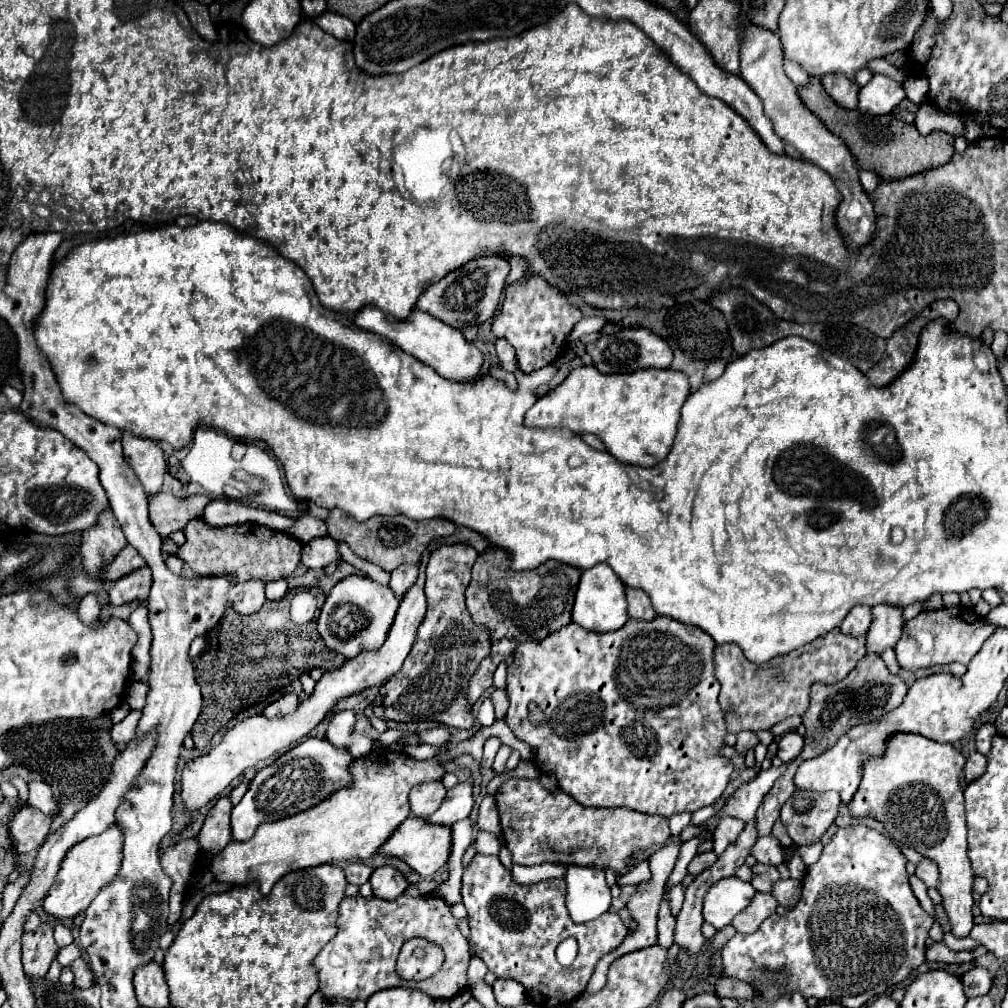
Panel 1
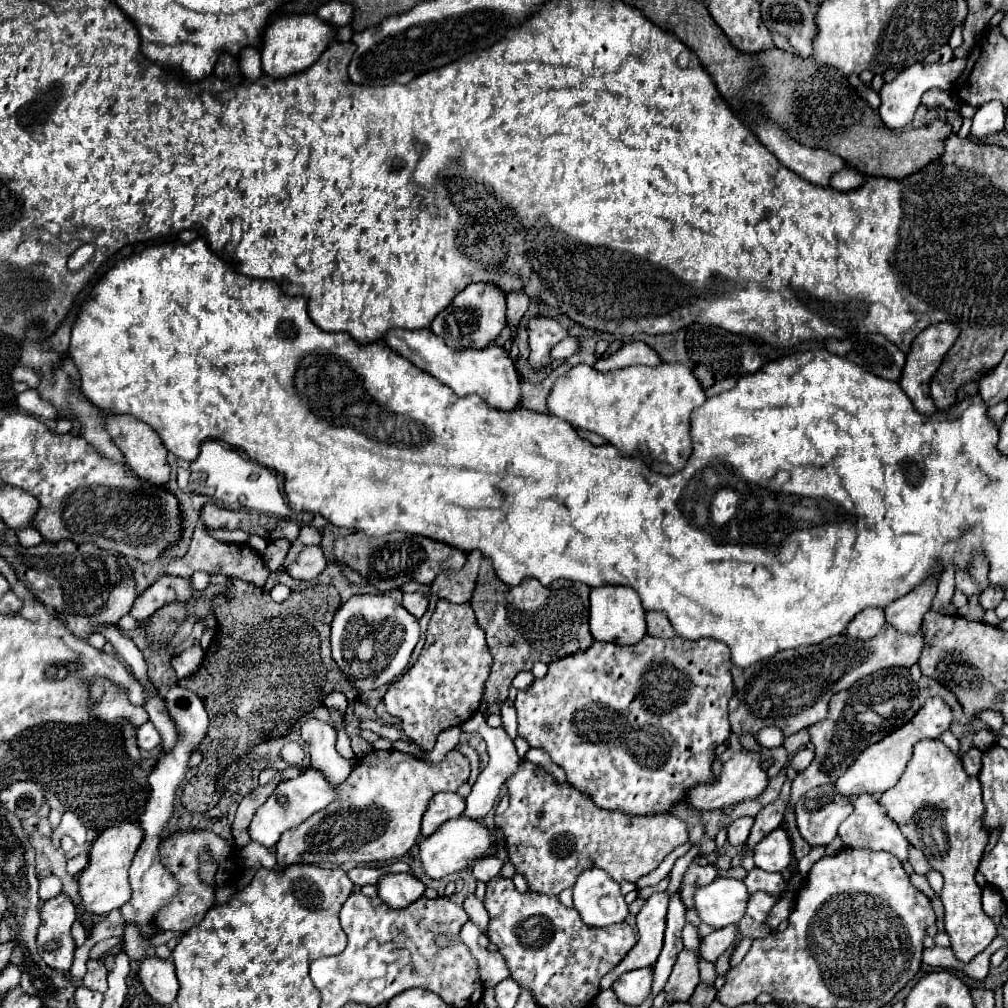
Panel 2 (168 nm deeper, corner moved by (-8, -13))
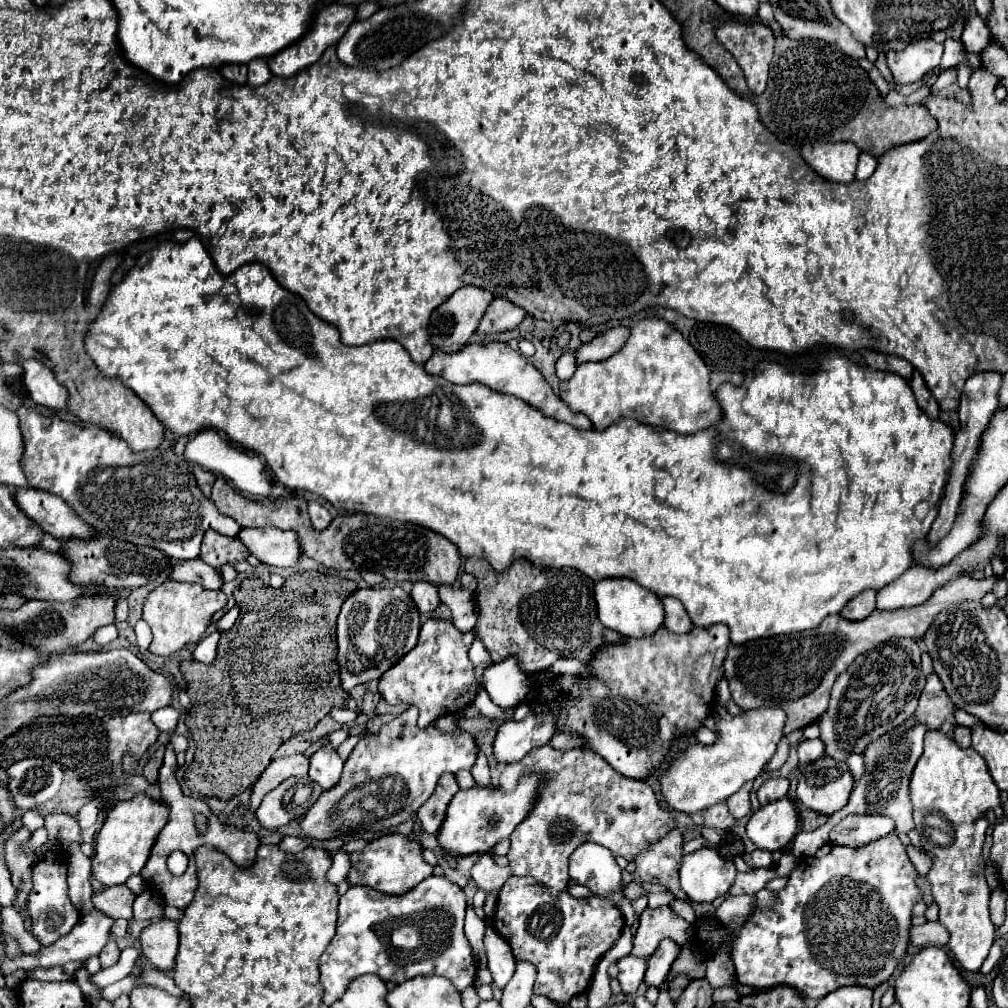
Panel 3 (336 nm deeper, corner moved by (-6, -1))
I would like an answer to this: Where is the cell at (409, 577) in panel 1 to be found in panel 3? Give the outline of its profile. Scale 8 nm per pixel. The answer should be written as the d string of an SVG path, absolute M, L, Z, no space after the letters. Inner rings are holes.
M425 581L413 583L411 597L413 597L413 601L417 603L417 607L419 607L421 613L431 613L431 611L435 611L435 609L441 605L437 587L431 585L431 583L425 583Z

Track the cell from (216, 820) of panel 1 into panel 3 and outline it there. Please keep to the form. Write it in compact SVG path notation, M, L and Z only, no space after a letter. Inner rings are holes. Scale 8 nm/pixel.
M293 753L289 757L273 759L251 791L251 809L257 809L263 797L277 785L281 785L285 779L307 775L307 769L309 769L309 757L305 753Z

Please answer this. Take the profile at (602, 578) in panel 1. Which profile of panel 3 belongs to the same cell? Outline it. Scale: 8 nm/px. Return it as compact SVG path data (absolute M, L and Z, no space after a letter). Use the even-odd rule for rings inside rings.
M603 579L595 583L595 601L597 601L597 613L599 621L621 633L629 639L641 639L653 635L663 625L663 605L661 597L653 591L645 591L641 585L637 585L633 579Z

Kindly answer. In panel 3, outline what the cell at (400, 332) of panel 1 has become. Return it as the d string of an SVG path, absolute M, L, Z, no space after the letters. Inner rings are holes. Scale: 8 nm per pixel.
M489 343L489 345L465 345L461 351L457 353L441 353L441 351L435 351L431 355L431 359L425 363L425 369L431 373L431 375L439 375L439 377L445 377L447 381L455 383L455 385L471 385L471 383L483 383L487 385L489 389L497 391L497 393L505 393L505 395L513 395L517 399L523 399L525 403L529 403L531 407L535 409L541 409L545 415L553 417L553 419L559 419L559 421L565 421L577 429L589 429L591 421L569 409L569 405L565 405L565 401L561 401L551 385L543 379L543 375L535 369L535 365L525 359L521 353L517 353L515 349L511 349L507 343Z

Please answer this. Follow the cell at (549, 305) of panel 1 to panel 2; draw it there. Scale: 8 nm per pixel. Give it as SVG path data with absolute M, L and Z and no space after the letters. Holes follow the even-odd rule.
M537 315L527 321L527 335L529 335L529 365L535 371L545 369L551 363L551 349L563 341L569 331L563 327L555 317Z

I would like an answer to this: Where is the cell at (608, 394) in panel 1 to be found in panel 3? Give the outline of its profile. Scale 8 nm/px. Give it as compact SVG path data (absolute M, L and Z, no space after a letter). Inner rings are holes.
M645 317L631 327L627 343L613 357L579 365L575 375L561 383L559 397L573 411L585 413L597 431L605 431L621 417L633 417L639 423L687 435L721 421L721 405L709 387L709 373L679 329L659 317Z

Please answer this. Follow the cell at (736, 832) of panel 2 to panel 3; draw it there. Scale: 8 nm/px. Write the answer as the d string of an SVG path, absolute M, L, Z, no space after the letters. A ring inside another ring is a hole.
M749 783L745 789L733 793L733 797L729 797L725 803L729 807L729 813L735 817L735 819L743 819L745 815L751 813L751 805L749 805L749 791L751 791L753 783Z

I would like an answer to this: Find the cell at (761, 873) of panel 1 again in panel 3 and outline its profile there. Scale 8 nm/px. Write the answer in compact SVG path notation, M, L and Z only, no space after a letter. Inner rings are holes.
M755 849L755 851L751 851L751 853L745 853L743 855L743 859L751 865L751 867L757 867L757 869L761 869L761 867L771 867L771 853L767 851L767 849Z

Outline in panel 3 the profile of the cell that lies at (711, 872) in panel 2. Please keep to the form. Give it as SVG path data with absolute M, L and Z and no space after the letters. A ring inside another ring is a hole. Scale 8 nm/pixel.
M679 829L669 831L661 841L645 849L645 853L637 855L637 873L641 881L645 883L661 883L675 895L675 899L689 901L685 893L679 887L679 863L681 863L681 847L683 847L683 837Z

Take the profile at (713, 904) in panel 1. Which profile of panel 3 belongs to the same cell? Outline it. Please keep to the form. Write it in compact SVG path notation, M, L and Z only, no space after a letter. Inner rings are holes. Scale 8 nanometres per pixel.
M699 849L681 859L679 885L691 901L713 901L725 897L735 879L735 863L723 859L715 849Z

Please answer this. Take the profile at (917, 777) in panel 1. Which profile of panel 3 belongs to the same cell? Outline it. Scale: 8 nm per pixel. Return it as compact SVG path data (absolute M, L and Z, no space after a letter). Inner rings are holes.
M927 731L925 733L925 751L915 765L913 779L911 779L911 803L913 803L915 829L921 835L921 847L935 857L925 879L929 881L935 903L939 905L939 921L947 927L947 931L951 935L947 945L963 969L979 971L979 967L983 965L983 961L995 941L995 925L989 919L991 887L983 873L985 859L981 855L981 847L983 847L985 833L989 827L987 813L993 811L997 817L1001 817L999 789L997 789L995 781L991 779L983 757L977 751L973 751L971 747L961 749L953 739L949 739L941 731Z

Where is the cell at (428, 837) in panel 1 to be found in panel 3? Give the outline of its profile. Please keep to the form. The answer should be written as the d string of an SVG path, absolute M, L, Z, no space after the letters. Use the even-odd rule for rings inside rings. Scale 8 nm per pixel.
M525 773L525 777L521 777L513 793L501 793L499 787L481 787L481 785L459 791L451 801L447 809L447 819L437 835L439 847L453 855L489 853L497 841L507 839L515 831L515 827L527 817L529 809L533 809L533 797L537 797L537 787L543 781L547 781L547 775Z

